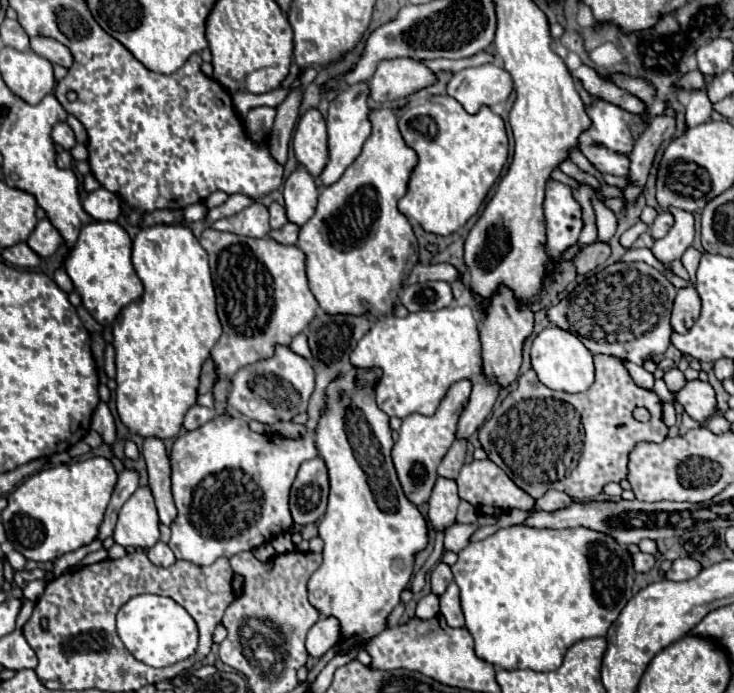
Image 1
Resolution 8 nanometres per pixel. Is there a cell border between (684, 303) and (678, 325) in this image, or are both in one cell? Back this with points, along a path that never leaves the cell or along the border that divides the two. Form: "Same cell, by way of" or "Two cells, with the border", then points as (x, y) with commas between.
Same cell, by way of (677, 323)

